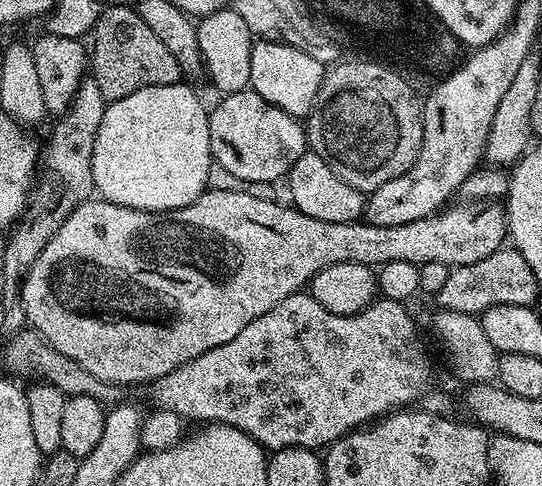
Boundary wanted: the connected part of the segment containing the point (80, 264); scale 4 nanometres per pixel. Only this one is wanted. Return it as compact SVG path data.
M207 189L206 193L201 194L192 204L188 204L184 208L166 210L163 214L144 212L136 208L124 208L120 204L101 200L87 200L79 204L63 220L59 230L36 256L35 263L32 264L31 270L28 271L23 280L22 300L24 312L27 313L26 320L49 346L56 348L56 352L68 356L68 360L74 360L76 364L80 364L80 368L84 368L84 372L92 372L92 376L96 376L96 380L110 382L119 388L138 386L141 382L149 384L162 378L168 372L180 368L180 364L188 364L188 360L196 360L196 356L204 356L204 352L208 352L212 348L220 348L220 344L228 344L228 340L233 340L247 324L252 324L252 320L256 320L256 316L264 316L264 312L276 308L276 304L280 304L280 300L288 300L288 296L299 293L310 279L315 278L320 271L332 264L355 262L377 268L392 260L408 260L417 267L421 266L423 262L440 262L453 268L476 264L476 260L484 260L488 256L492 256L492 252L503 249L508 238L505 205L498 200L462 200L459 203L459 206L447 205L437 214L420 220L412 220L408 224L374 226L365 220L332 224L328 220L315 220L312 216L304 216L304 212L294 209L293 205L285 204L286 206L282 206L281 201L273 202L258 194L220 192L211 189Z

